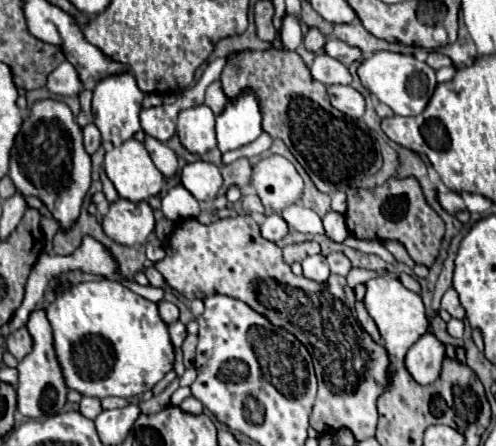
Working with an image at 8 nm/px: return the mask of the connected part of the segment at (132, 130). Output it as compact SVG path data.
M130 72L118 74L118 76L110 76L100 80L94 86L94 98L92 98L92 116L94 116L94 124L98 126L98 130L102 132L102 140L110 142L114 146L134 138L134 134L140 130L140 120L138 120L138 112L142 108L142 100L144 100L144 92L140 92L136 78Z

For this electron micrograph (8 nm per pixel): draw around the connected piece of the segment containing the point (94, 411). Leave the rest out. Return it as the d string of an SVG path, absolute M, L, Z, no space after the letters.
M84 396L82 402L80 402L80 412L86 416L86 418L96 418L100 412L102 412L102 404L100 404L100 398L90 398L90 396Z

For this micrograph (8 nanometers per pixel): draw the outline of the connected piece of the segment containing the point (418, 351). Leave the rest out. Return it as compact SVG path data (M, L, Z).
M426 332L406 354L406 368L418 384L432 384L440 376L442 360L446 356L444 344Z

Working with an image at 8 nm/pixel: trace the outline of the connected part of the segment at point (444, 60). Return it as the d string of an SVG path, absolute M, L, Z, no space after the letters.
M430 52L428 54L428 60L426 60L428 66L432 66L434 70L440 70L442 66L452 66L452 60L440 52Z

